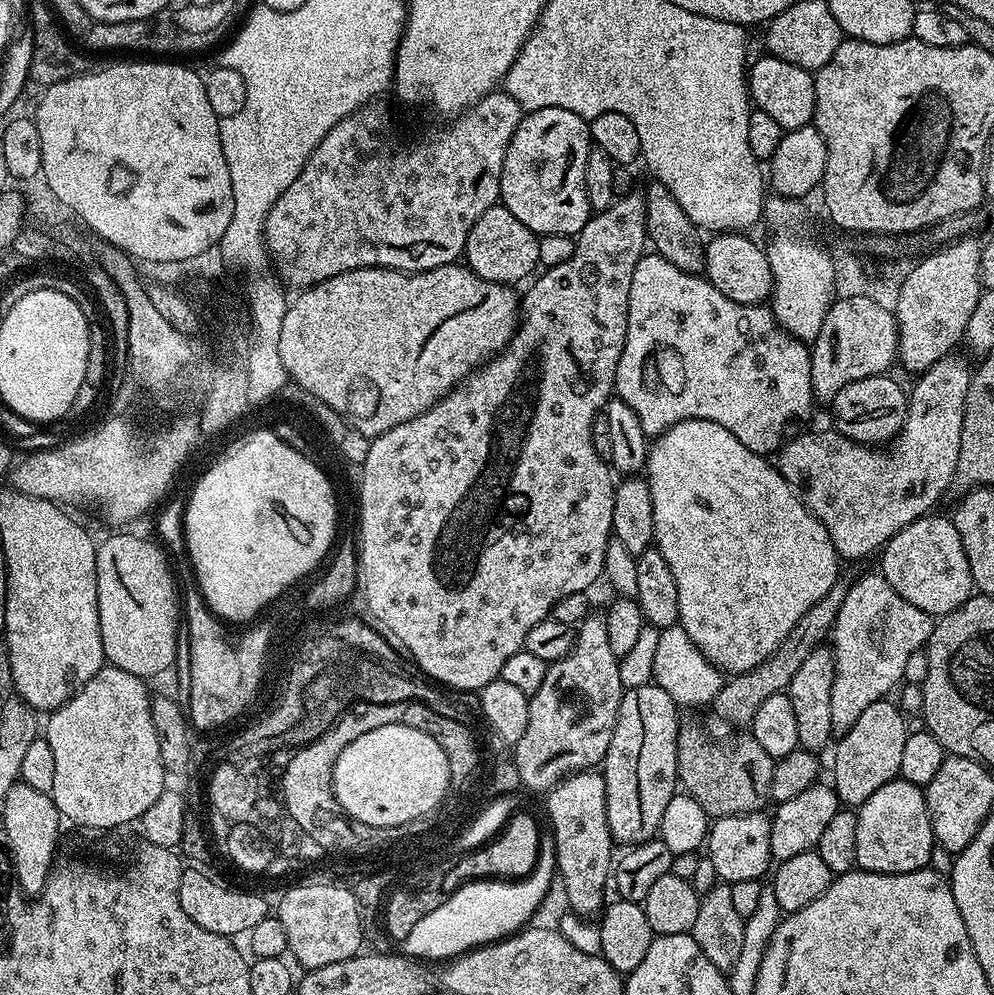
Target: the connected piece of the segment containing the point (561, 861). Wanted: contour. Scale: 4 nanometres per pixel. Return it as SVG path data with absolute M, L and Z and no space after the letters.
M585 770L568 776L546 796L548 816L552 819L550 831L556 838L556 870L559 879L564 879L564 892L568 895L569 904L567 907L577 916L583 918L595 917L605 907L604 887L607 884L609 887L610 873L614 868L614 855L612 856L614 841L606 822L606 806L602 799L603 787L604 777L599 771Z

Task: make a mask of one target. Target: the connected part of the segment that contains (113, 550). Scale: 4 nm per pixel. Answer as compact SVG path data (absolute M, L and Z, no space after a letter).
M112 536L109 540L100 540L96 550L96 593L98 594L98 618L100 619L100 633L102 634L102 650L104 651L104 659L111 667L121 668L130 674L141 678L149 678L148 676L158 677L164 674L168 667L175 665L176 658L176 631L182 628L182 604L176 600L176 580L172 577L172 568L168 565L169 557L166 555L165 549L159 543L151 544L148 540L143 540L140 536Z

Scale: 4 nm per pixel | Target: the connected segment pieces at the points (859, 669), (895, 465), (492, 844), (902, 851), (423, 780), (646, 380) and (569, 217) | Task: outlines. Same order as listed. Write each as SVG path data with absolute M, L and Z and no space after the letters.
M883 575L864 576L861 580L851 581L846 598L842 602L842 610L838 610L836 624L830 633L830 647L834 662L834 690L830 690L830 726L833 737L846 735L850 726L858 722L858 717L864 713L866 706L874 706L874 702L885 699L888 691L904 680L906 662L910 654L921 651L927 645L933 617L926 615L918 606L910 606L906 598L899 596L886 582Z
M949 354L944 356L941 360L936 362L934 366L928 368L927 371L919 375L917 380L920 381L913 386L912 392L910 388L908 413L904 419L902 430L896 435L896 439L891 441L890 447L887 450L881 450L876 446L860 444L856 440L851 440L850 438L840 435L840 433L835 430L829 430L829 432L808 432L805 436L796 436L792 441L789 439L787 443L779 449L778 457L780 456L780 461L778 461L778 467L782 474L782 478L792 487L792 491L799 496L803 504L810 509L814 514L814 518L818 518L818 522L822 522L822 526L826 526L826 534L830 534L830 542L836 548L837 557L843 558L845 561L847 561L846 559L860 560L863 556L870 555L871 552L879 553L894 534L898 534L906 525L914 523L916 520L919 520L921 516L931 513L933 509L935 509L932 507L943 498L944 491L946 491L948 487L950 489L953 487L956 479L956 467L958 466L958 450L962 442L962 414L964 413L964 403L966 402L966 390L970 386L973 374L973 369L970 367L970 364L968 368L967 362L964 361L962 357L956 355L957 354Z
M513 815L504 824L499 835L456 860L455 864L444 876L442 881L443 891L451 894L457 888L461 888L463 884L473 880L495 878L507 882L509 880L519 880L530 875L540 853L541 831L541 825L536 825L534 817Z
M897 778L874 790L856 812L858 858L856 868L893 876L929 867L934 845L932 819L928 817L926 792L921 785Z
M408 722L380 724L373 732L360 732L357 741L341 752L332 768L332 790L343 811L360 816L368 824L407 822L408 816L423 814L435 800L445 797L443 786L444 751L428 734L415 732Z
M645 254L640 257L634 270L634 278L630 282L630 294L628 295L628 329L626 330L626 342L622 350L622 358L618 362L616 371L615 395L638 414L638 422L642 430L649 437L655 438L665 432L670 426L674 426L683 420L705 420L706 422L718 422L718 426L726 426L742 446L746 446L751 452L761 454L775 453L781 447L785 439L784 427L795 416L804 416L811 408L814 408L812 399L812 379L810 378L810 362L812 353L809 345L802 340L795 340L788 335L772 315L771 307L764 304L739 304L726 294L722 294L703 275L693 274L674 266L674 262L666 262L659 254Z
M543 108L529 112L520 119L514 138L506 150L506 162L502 166L500 200L505 208L518 218L531 232L540 236L566 234L575 237L586 226L590 209L586 194L586 158L590 147L590 124L578 114L561 108Z

